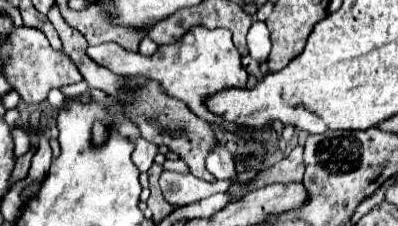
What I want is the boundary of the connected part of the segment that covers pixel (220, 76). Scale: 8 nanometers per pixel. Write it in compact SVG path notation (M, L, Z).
M195 27L185 37L181 37L175 45L159 47L159 51L151 57L125 51L117 43L101 43L101 45L95 45L95 47L87 47L87 55L95 63L107 67L109 71L113 71L117 75L129 75L129 77L143 75L147 79L159 81L171 97L181 99L197 117L213 123L213 125L219 125L221 129L225 129L229 133L239 135L241 131L249 131L247 127L239 127L231 121L223 121L223 117L211 115L211 111L205 105L205 99L215 95L217 91L247 85L249 75L241 65L241 53L233 45L229 29L213 29L211 31L211 29L205 29L205 27Z

